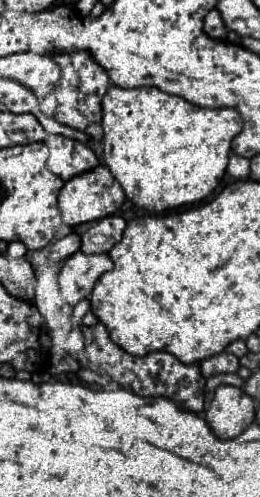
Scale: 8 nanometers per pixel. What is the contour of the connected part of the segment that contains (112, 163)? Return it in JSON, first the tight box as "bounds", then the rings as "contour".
{"bounds":[102,87,242,211],"contour":[[[110,87],[102,101],[104,127],[104,165],[122,185],[128,199],[148,211],[168,211],[208,199],[219,188],[230,159],[232,139],[242,131],[242,117],[236,109],[204,109],[184,101],[178,95],[164,93],[156,87],[122,89]]]}

